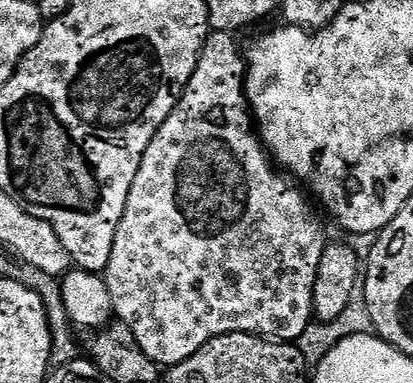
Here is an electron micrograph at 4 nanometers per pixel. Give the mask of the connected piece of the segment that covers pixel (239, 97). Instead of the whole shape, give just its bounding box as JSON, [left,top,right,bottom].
[105,31,329,366]

